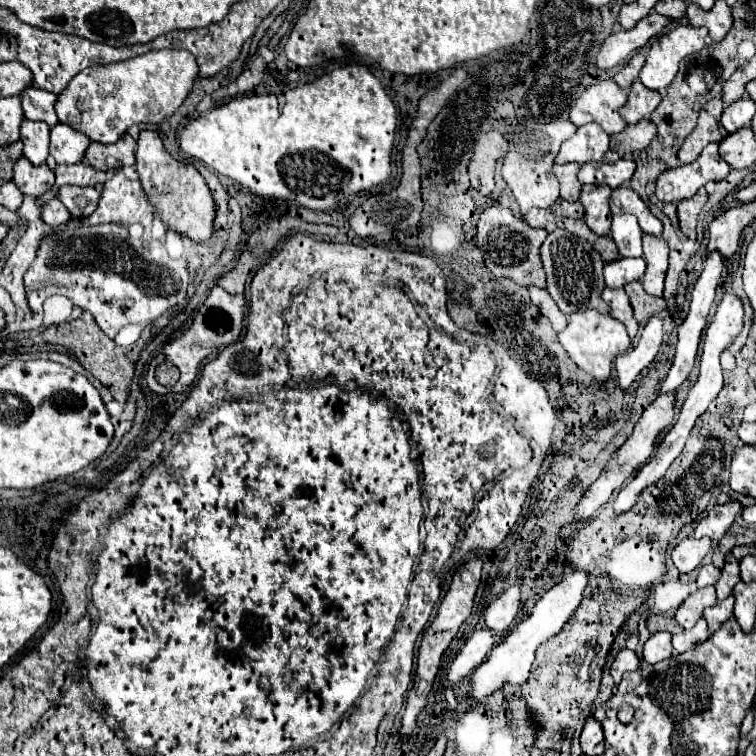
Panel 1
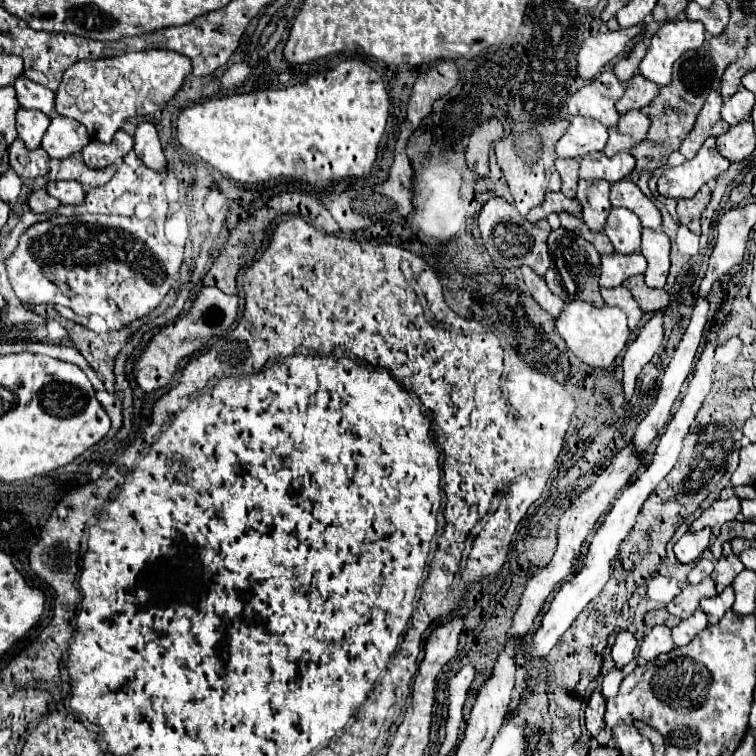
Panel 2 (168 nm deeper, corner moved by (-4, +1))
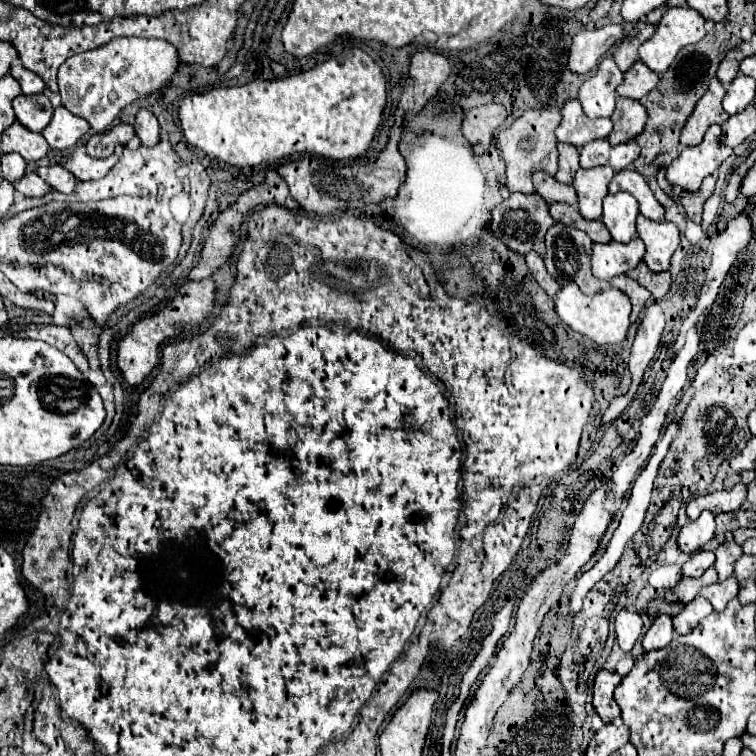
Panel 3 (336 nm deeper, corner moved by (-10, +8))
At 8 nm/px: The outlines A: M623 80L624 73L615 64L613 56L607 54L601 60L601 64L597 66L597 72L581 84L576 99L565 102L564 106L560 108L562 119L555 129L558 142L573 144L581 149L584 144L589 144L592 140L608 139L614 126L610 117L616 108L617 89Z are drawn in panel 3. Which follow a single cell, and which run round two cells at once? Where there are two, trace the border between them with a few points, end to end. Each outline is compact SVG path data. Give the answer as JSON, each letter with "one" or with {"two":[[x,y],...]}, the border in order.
{"A":{"two":[[576,99],[580,103],[583,112],[589,118],[609,117]]}}

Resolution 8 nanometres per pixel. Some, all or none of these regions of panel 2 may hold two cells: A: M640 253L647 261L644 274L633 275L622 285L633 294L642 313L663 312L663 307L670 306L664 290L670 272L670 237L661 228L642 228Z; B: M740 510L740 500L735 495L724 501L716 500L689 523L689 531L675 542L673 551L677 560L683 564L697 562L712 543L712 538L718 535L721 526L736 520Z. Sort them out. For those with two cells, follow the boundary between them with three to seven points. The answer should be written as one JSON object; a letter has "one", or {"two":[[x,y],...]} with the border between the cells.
{"A":{"two":[[644,274],[643,279],[648,286],[663,288]]},"B":{"two":[[689,531],[696,531],[707,526],[713,536]]}}

